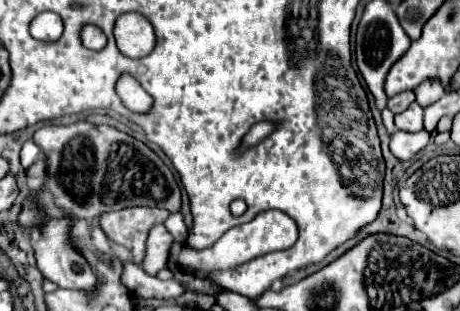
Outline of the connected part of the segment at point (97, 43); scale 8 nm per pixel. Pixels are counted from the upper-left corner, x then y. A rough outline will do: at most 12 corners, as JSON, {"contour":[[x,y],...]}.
{"contour":[[83,26],[83,46],[101,50],[107,42],[97,26]]}

